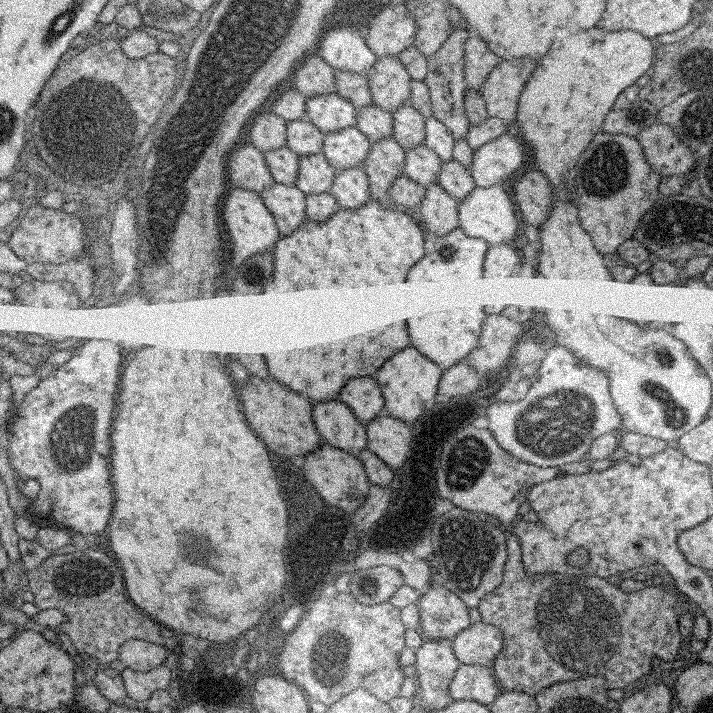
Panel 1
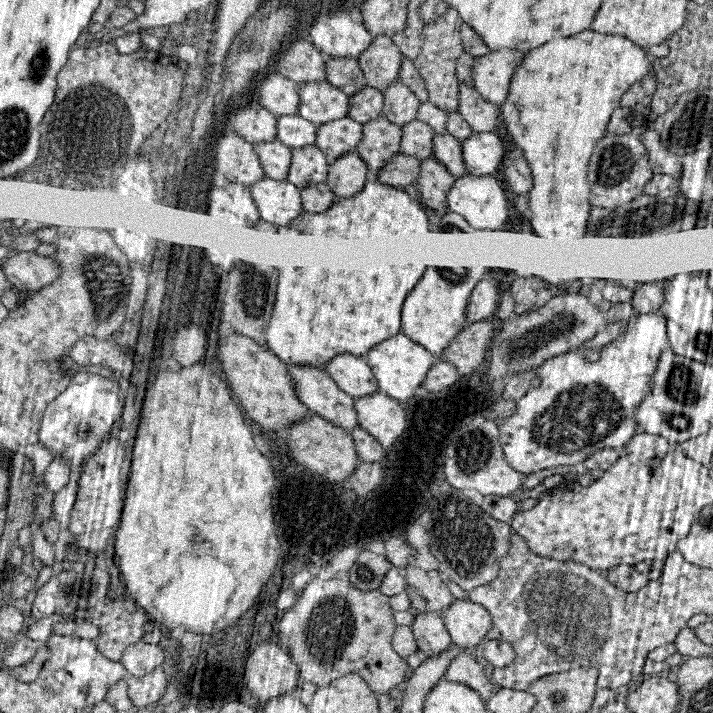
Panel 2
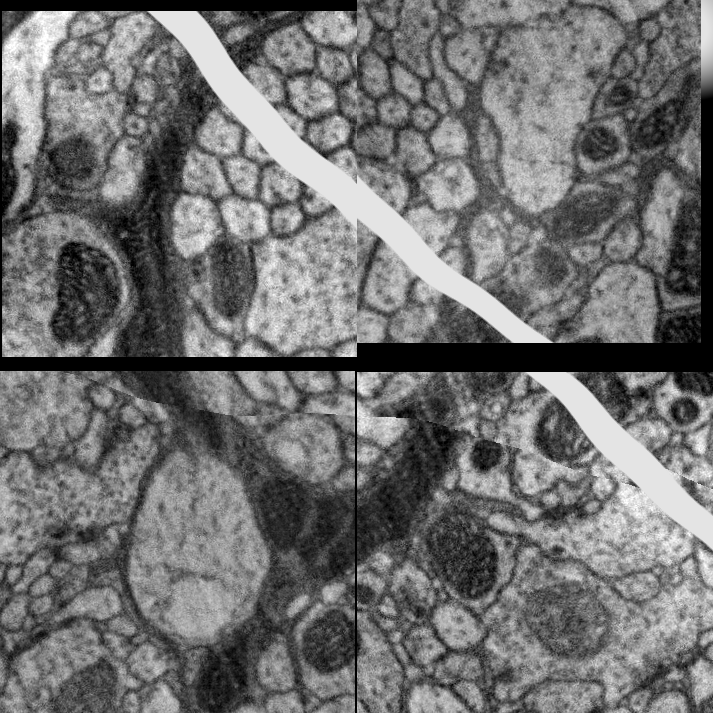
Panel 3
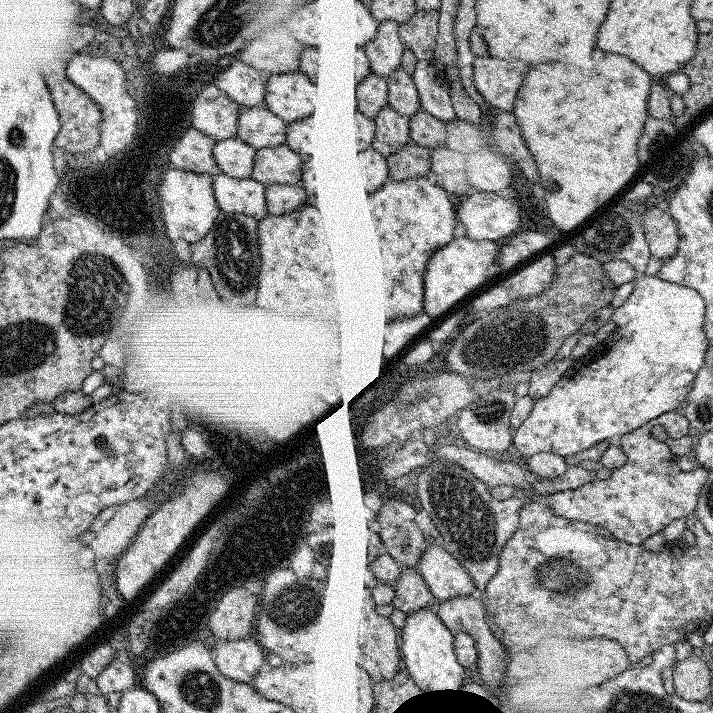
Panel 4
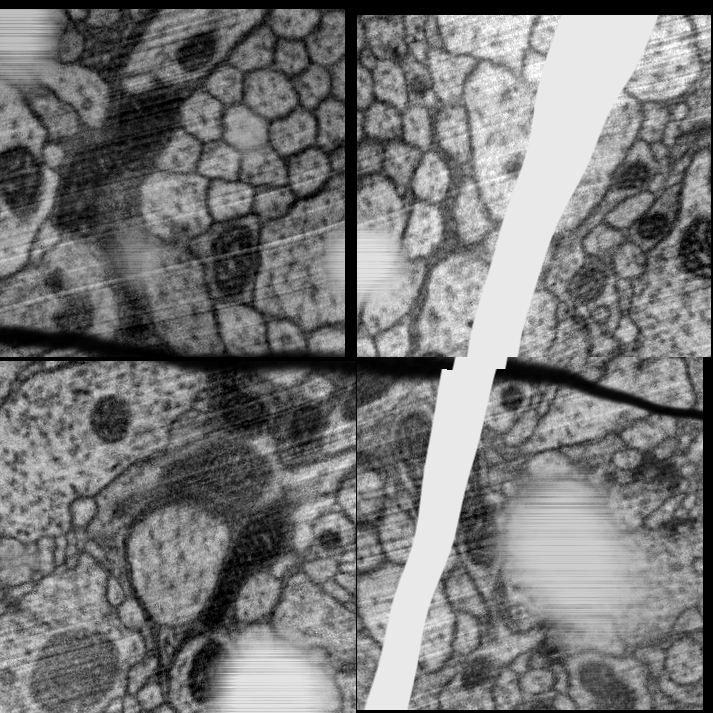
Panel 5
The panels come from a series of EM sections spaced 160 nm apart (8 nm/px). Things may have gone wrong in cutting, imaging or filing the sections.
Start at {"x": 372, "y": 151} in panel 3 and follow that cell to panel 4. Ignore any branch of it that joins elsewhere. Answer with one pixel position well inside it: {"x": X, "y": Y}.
{"x": 412, "y": 162}

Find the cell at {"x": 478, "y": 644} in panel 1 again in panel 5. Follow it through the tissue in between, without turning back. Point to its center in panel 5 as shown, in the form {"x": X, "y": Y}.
{"x": 401, "y": 543}

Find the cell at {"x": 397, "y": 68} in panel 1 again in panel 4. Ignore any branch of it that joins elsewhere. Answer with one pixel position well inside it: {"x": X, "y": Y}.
{"x": 383, "y": 53}

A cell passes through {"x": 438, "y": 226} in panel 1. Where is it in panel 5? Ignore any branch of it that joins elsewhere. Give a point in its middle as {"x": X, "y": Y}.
{"x": 399, "y": 162}

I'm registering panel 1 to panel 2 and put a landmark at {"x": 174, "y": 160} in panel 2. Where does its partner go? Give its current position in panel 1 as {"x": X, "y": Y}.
{"x": 173, "y": 156}

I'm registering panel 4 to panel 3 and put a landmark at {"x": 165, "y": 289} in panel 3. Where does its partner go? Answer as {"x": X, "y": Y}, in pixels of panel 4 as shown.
{"x": 171, "y": 281}

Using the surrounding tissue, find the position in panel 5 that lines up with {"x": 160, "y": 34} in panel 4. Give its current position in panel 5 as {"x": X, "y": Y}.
{"x": 154, "y": 46}

